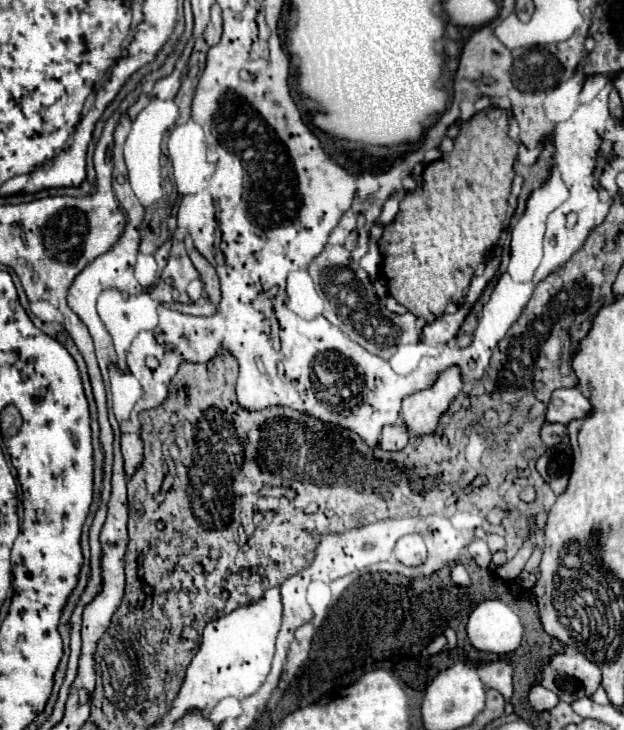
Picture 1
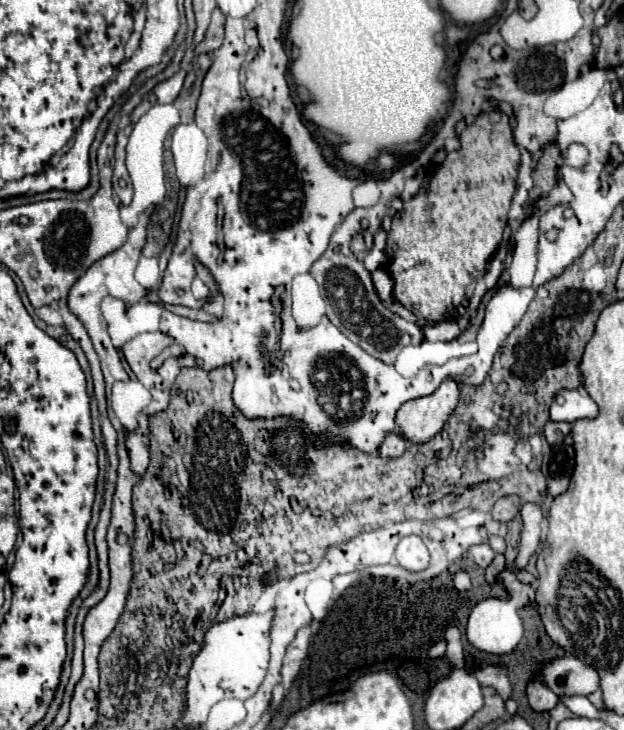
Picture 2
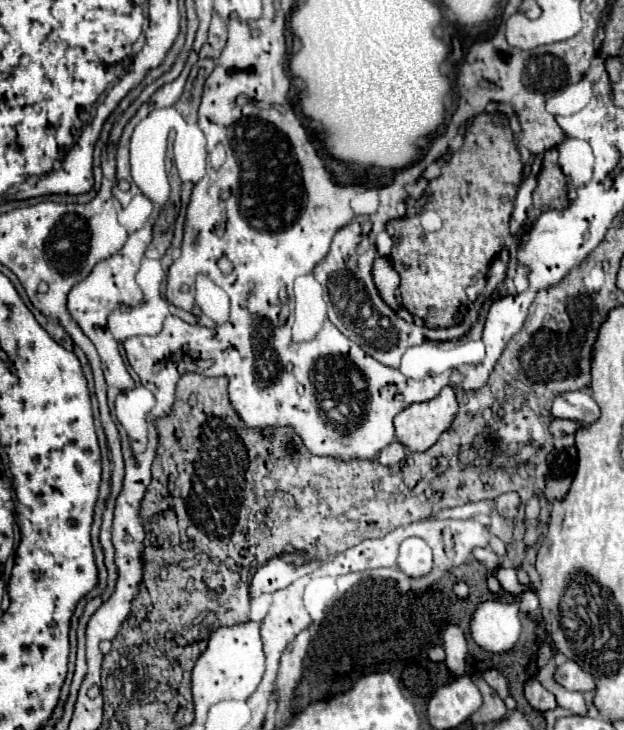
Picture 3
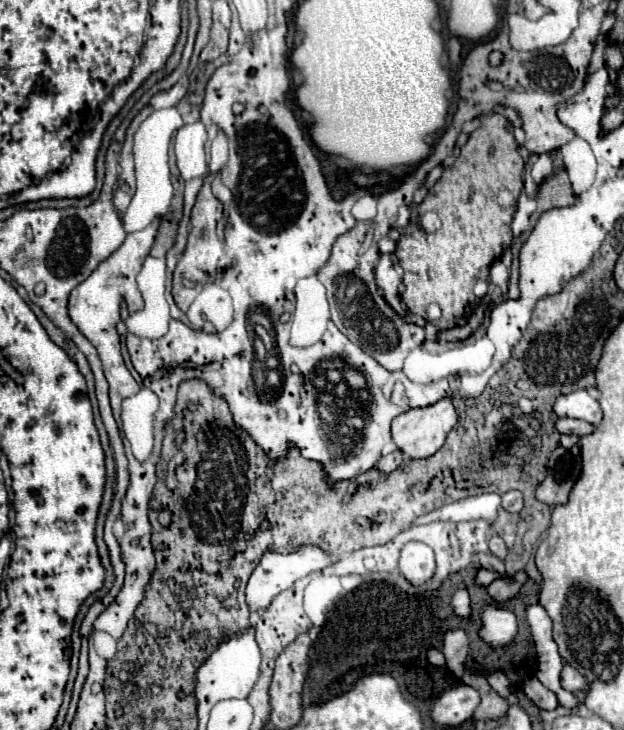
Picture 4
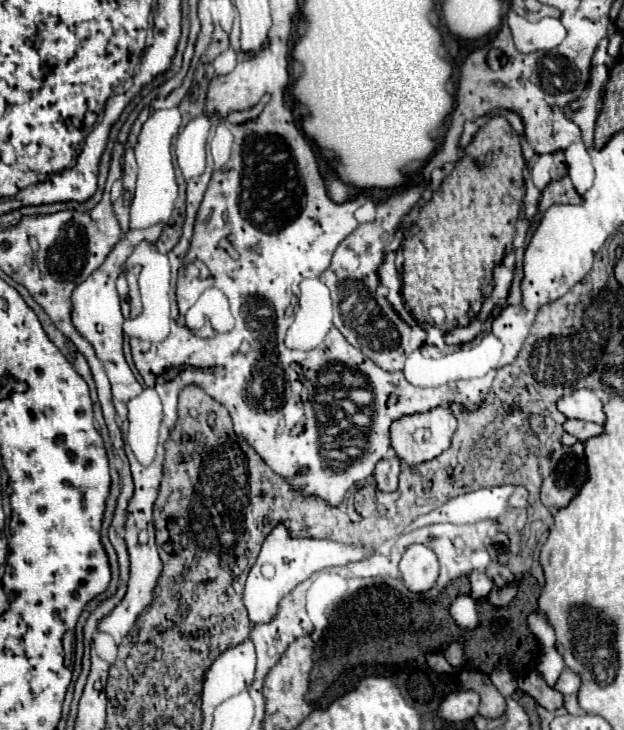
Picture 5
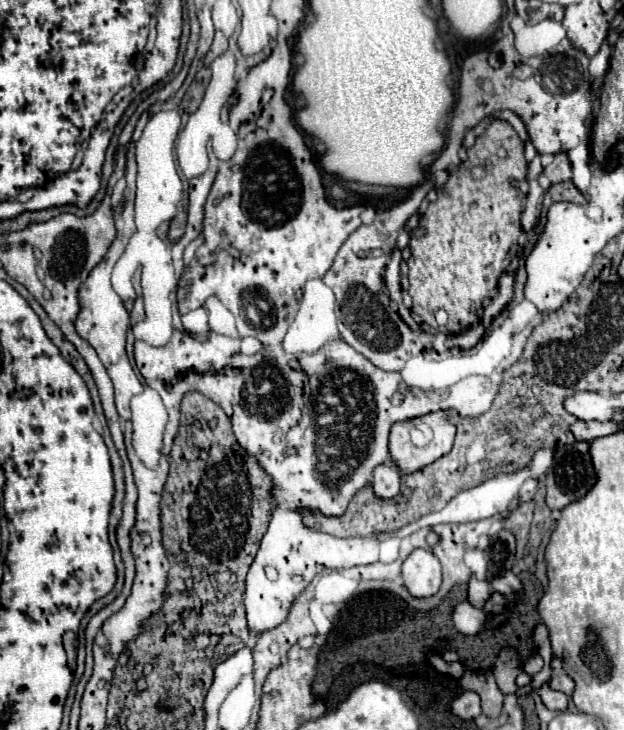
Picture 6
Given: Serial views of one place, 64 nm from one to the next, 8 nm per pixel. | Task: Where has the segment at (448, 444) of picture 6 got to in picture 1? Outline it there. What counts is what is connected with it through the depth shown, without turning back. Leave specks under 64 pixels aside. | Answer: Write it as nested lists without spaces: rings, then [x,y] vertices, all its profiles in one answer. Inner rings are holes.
[[[452,366],[440,374],[440,378],[432,388],[410,394],[402,402],[402,410],[400,410],[402,422],[406,424],[408,432],[416,436],[432,434],[436,430],[440,416],[450,408],[460,388],[462,388],[460,370]]]

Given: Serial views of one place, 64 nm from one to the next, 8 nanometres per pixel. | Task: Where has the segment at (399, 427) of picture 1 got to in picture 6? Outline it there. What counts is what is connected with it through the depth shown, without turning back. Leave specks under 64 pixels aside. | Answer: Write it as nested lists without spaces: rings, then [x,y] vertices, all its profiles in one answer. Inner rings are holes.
[[[382,464],[374,468],[374,478],[372,478],[372,490],[376,498],[390,500],[398,494],[400,490],[400,472],[392,464]]]

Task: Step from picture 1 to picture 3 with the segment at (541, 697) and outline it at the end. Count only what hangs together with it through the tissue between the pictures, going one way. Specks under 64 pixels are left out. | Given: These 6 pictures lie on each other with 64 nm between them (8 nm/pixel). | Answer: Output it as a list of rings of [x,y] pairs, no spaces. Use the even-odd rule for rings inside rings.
[[[536,678],[528,680],[524,686],[524,696],[530,702],[530,706],[534,710],[546,712],[546,710],[554,710],[556,708],[556,698],[552,696],[552,692],[548,692]]]

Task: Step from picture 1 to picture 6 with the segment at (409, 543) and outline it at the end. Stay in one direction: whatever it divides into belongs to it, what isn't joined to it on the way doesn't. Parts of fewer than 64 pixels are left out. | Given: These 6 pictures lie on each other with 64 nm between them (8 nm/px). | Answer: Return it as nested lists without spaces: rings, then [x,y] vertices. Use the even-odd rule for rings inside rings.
[[[414,550],[402,564],[404,586],[414,598],[434,596],[442,584],[440,560],[430,550]]]

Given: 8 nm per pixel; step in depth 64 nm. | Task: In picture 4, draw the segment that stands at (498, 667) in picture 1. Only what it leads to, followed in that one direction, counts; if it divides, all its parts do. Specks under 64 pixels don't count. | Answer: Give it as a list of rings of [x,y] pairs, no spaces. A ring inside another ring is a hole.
[[[492,672],[492,674],[488,674],[488,682],[490,682],[490,686],[492,686],[500,696],[508,698],[508,694],[510,694],[510,680],[506,678],[504,672]]]

